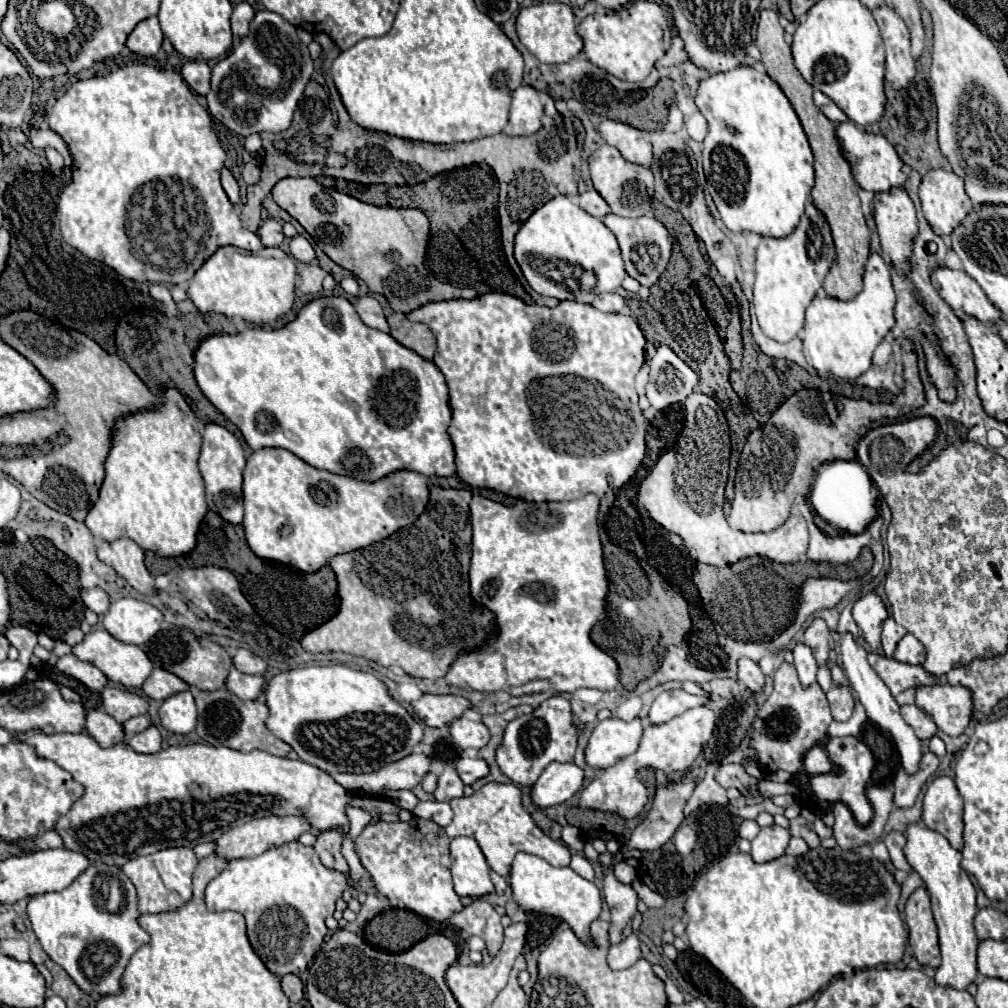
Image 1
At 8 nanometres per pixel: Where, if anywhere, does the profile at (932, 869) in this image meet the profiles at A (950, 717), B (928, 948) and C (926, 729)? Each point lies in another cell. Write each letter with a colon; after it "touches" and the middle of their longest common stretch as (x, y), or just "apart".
A: apart
B: touches (936, 927)
C: apart

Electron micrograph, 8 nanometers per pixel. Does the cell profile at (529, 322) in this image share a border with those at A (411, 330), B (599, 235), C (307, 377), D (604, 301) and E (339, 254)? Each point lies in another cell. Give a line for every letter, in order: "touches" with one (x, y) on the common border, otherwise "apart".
A: touches (430, 329)
B: touches (575, 301)
C: touches (451, 412)
D: touches (605, 311)
E: touches (441, 300)

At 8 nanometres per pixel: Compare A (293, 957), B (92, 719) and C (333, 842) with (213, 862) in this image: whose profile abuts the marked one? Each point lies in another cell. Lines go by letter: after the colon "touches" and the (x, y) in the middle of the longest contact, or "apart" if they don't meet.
A: touches (217, 875)
B: apart
C: apart

